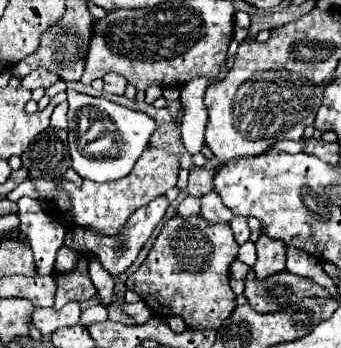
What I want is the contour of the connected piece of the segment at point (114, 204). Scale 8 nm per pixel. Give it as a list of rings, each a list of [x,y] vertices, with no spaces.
[[[147,146],[143,156],[137,160],[135,168],[131,170],[129,176],[115,180],[115,182],[105,182],[105,184],[97,184],[91,180],[83,180],[81,184],[75,182],[53,182],[53,180],[33,180],[35,188],[39,190],[39,194],[43,196],[43,200],[53,200],[53,190],[57,186],[63,186],[69,196],[71,196],[71,212],[63,214],[55,208],[57,216],[63,218],[71,218],[71,222],[75,226],[85,226],[85,228],[93,228],[95,232],[107,234],[107,236],[115,236],[123,230],[123,224],[127,222],[127,218],[141,206],[149,204],[151,200],[155,200],[157,196],[165,194],[169,188],[175,186],[177,182],[177,174],[179,174],[179,160],[177,156],[173,156],[167,150],[159,150],[159,148],[151,148]]]

